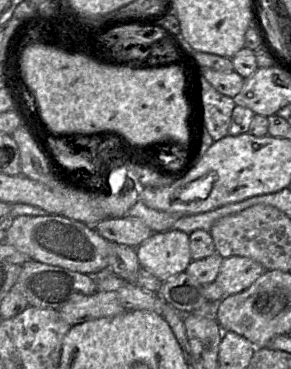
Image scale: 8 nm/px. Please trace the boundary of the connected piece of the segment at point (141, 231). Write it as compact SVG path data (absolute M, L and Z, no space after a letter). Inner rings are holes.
M130 216L105 218L93 225L93 228L104 239L133 248L137 248L153 234L139 218Z

